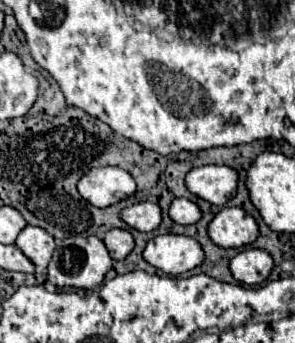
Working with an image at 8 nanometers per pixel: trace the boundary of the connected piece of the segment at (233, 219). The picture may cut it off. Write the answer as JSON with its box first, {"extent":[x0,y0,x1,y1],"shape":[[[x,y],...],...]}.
{"extent":[207,207,259,249],"shape":[[[225,207],[213,217],[213,221],[207,227],[207,233],[215,245],[229,249],[251,245],[259,235],[259,227],[255,219],[243,209]]]}

